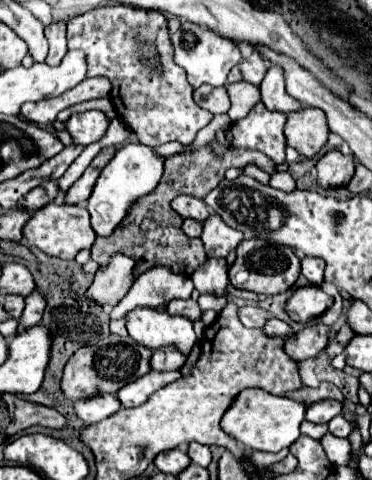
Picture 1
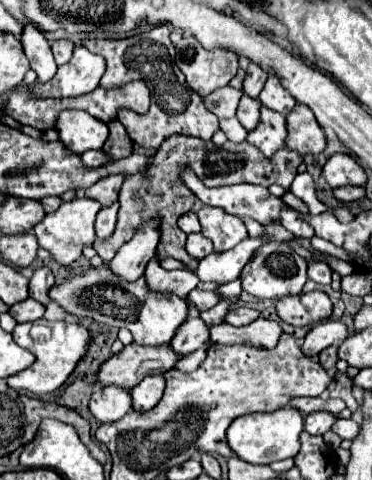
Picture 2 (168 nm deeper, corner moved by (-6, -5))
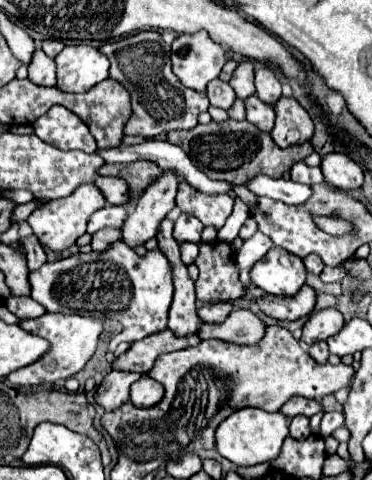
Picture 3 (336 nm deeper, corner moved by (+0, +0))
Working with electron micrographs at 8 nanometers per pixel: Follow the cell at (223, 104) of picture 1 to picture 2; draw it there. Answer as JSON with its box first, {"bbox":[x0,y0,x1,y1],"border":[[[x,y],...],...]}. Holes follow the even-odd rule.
{"bbox":[203,85,243,119],"border":[[[227,85],[227,87],[221,87],[221,89],[213,91],[213,93],[209,93],[207,97],[203,97],[203,103],[219,119],[229,119],[229,117],[235,117],[241,95],[243,95],[241,91]]]}

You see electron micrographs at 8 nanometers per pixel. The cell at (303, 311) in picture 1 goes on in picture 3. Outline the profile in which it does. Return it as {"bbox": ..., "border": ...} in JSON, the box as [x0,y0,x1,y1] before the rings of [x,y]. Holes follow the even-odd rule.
{"bbox":[257,286,315,320],"border":[[[303,286],[295,296],[273,296],[263,294],[257,304],[263,314],[275,320],[297,320],[309,316],[315,308],[315,290],[311,286]]]}

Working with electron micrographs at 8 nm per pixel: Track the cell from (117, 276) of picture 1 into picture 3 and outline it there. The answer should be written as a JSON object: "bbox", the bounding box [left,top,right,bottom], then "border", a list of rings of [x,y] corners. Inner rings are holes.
{"bbox":[123,172,179,246],"border":[[[163,172],[145,194],[141,194],[131,206],[123,224],[123,242],[129,246],[141,246],[149,238],[155,238],[157,228],[165,214],[175,206],[179,178],[175,172]]]}

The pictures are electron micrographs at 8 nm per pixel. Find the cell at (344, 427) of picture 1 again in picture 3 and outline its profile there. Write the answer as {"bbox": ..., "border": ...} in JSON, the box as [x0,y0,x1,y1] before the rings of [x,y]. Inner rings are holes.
{"bbox":[321,412,343,436],"border":[[[325,412],[321,418],[321,436],[331,436],[333,430],[343,426],[343,412]]]}

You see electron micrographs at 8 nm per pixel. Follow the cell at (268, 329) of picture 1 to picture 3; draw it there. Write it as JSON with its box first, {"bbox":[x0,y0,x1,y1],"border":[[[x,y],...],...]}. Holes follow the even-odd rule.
{"bbox":[199,310,265,344],"border":[[[233,310],[223,322],[217,324],[203,324],[199,328],[199,336],[219,338],[237,344],[257,344],[265,334],[265,324],[251,312],[251,310]]]}

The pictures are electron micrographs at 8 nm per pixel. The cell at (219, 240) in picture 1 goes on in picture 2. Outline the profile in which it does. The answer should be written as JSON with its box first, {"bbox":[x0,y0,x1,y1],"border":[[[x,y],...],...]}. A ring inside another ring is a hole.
{"bbox":[199,207,247,251],"border":[[[203,207],[199,213],[201,233],[213,241],[215,251],[227,251],[247,239],[247,229],[239,217],[225,213],[223,209]]]}

